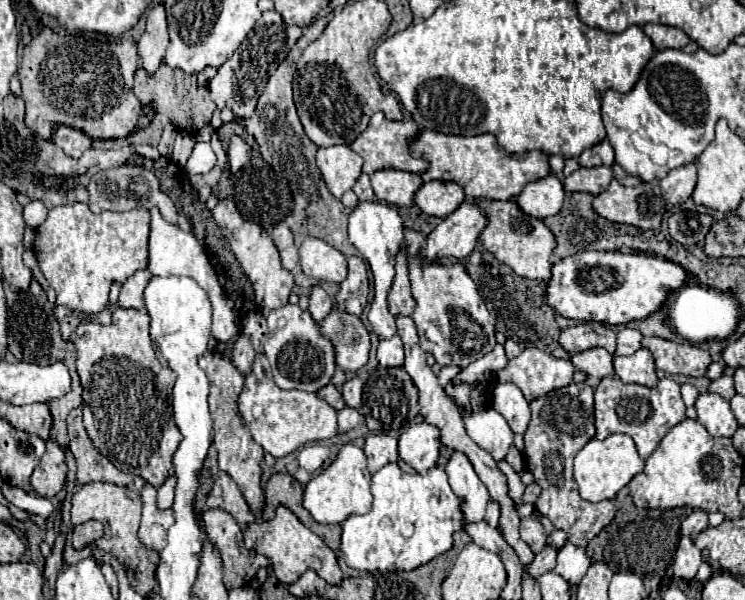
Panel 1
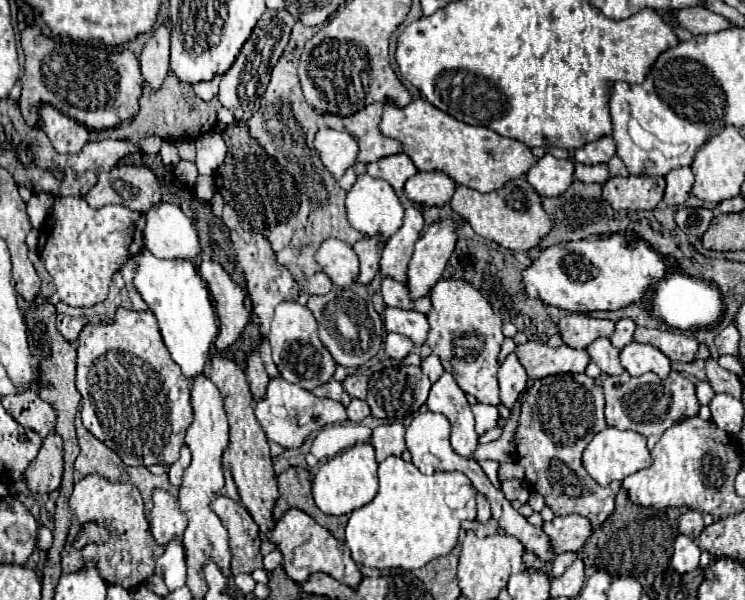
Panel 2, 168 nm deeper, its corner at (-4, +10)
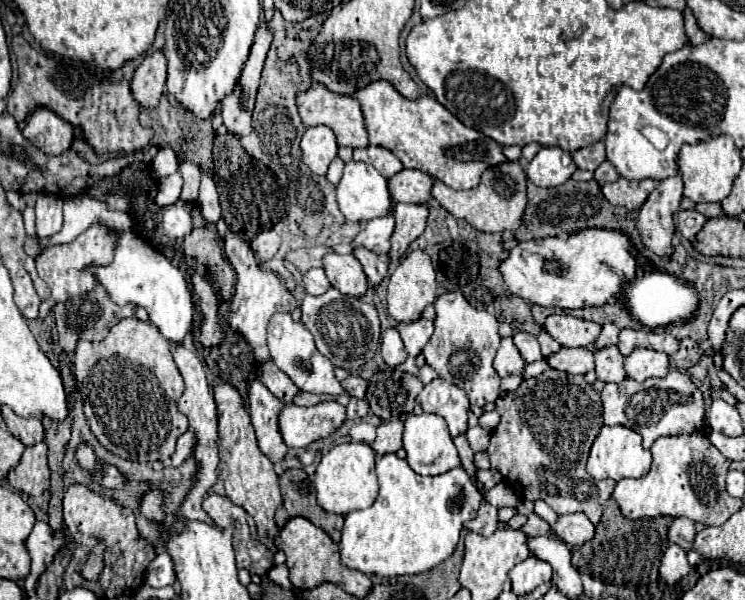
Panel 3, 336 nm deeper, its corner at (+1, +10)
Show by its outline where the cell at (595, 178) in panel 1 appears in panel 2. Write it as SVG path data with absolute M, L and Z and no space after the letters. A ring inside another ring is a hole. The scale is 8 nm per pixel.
M576 163L574 177L580 179L582 183L606 183L608 177L610 177L610 171L608 171L606 163L602 163L602 165L582 165L582 163Z

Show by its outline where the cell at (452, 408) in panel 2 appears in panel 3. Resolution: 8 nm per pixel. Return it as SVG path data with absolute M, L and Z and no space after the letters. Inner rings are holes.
M437 377L423 387L417 399L425 413L441 415L447 421L451 437L457 437L459 433L467 431L469 399L465 397L463 389Z

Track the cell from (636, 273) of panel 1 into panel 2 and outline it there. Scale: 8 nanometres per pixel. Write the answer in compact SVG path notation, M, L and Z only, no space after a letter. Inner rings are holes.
M616 233L600 241L584 239L584 241L570 241L570 243L558 243L554 247L548 247L540 253L538 259L532 261L528 269L524 269L522 279L526 285L526 293L530 297L538 297L546 305L554 305L560 309L590 313L590 311L616 311L630 303L640 301L644 297L644 291L652 283L660 281L664 275L666 275L666 263L658 251L654 251L644 239L636 237L634 233Z

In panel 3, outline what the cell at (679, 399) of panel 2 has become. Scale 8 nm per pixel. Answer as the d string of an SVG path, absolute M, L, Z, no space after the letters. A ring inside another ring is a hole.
M671 369L663 379L647 379L637 383L635 379L623 379L621 383L607 383L601 391L605 425L625 425L643 437L643 447L651 449L655 439L663 435L695 433L703 429L705 399L701 389L689 375Z

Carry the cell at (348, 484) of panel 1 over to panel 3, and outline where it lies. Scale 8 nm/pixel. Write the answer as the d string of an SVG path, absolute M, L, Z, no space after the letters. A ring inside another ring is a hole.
M341 443L327 451L315 473L317 503L327 513L347 515L357 509L367 509L377 499L377 475L375 475L375 453L367 443Z

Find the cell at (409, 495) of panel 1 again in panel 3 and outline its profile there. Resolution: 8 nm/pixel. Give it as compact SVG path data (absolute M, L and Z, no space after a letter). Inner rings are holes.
M383 455L377 459L377 477L379 477L377 501L367 509L345 515L345 525L339 543L341 563L365 575L397 577L397 575L425 573L443 563L447 557L451 557L461 537L463 523L471 521L477 515L477 509L483 501L483 493L475 487L467 471L463 467L457 467L435 477L423 477L417 475L407 465L405 459L399 459L397 455Z

